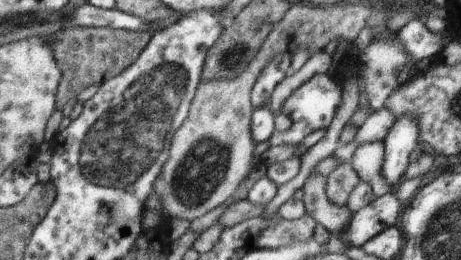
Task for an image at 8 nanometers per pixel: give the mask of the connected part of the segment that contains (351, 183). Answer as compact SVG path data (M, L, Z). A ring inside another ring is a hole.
M350 164L339 165L326 175L324 187L327 199L336 206L345 207L350 191L360 182Z

